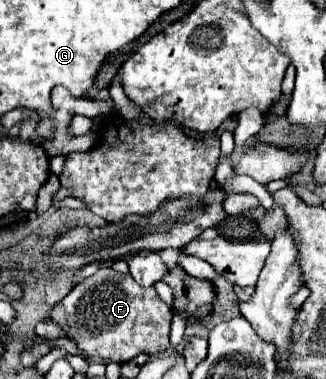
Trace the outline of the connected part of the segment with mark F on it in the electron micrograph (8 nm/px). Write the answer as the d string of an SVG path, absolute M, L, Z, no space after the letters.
M99 269L95 275L77 283L75 289L53 307L51 319L89 355L87 361L125 363L139 353L157 355L169 347L171 309L159 299L153 287L141 287L131 275L119 277L113 269Z

